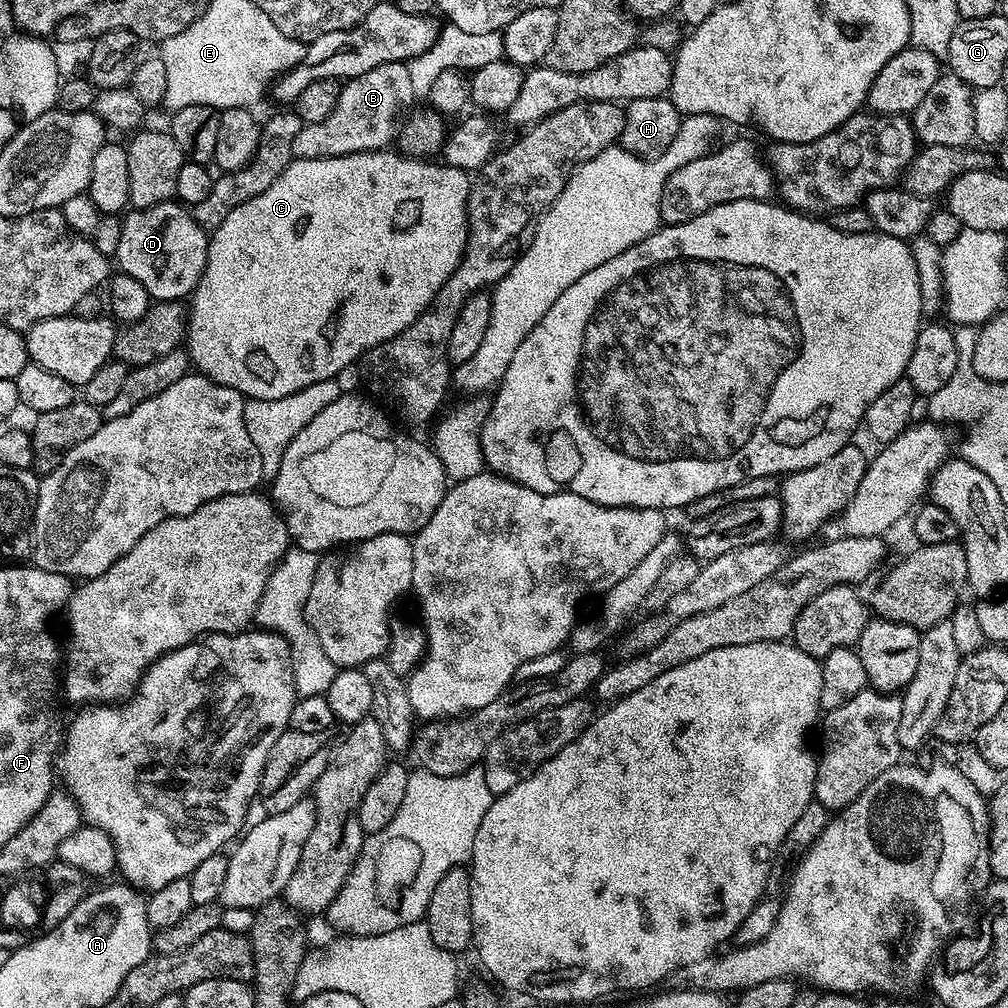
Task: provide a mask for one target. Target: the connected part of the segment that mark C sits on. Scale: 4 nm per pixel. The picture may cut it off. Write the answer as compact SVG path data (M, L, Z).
M392 151L359 152L321 160L293 159L286 170L274 178L274 186L262 190L258 198L242 202L242 206L234 206L234 210L226 214L222 226L211 229L204 273L196 283L196 291L190 296L186 337L188 359L199 375L209 376L222 386L230 386L250 400L286 398L286 394L306 390L306 386L314 386L314 382L335 380L344 366L357 363L368 349L402 334L402 330L406 330L406 326L410 326L430 306L446 278L454 274L458 262L464 256L464 247L468 241L470 176L463 168L448 172L449 164L428 164L432 162L407 154L399 156Z

